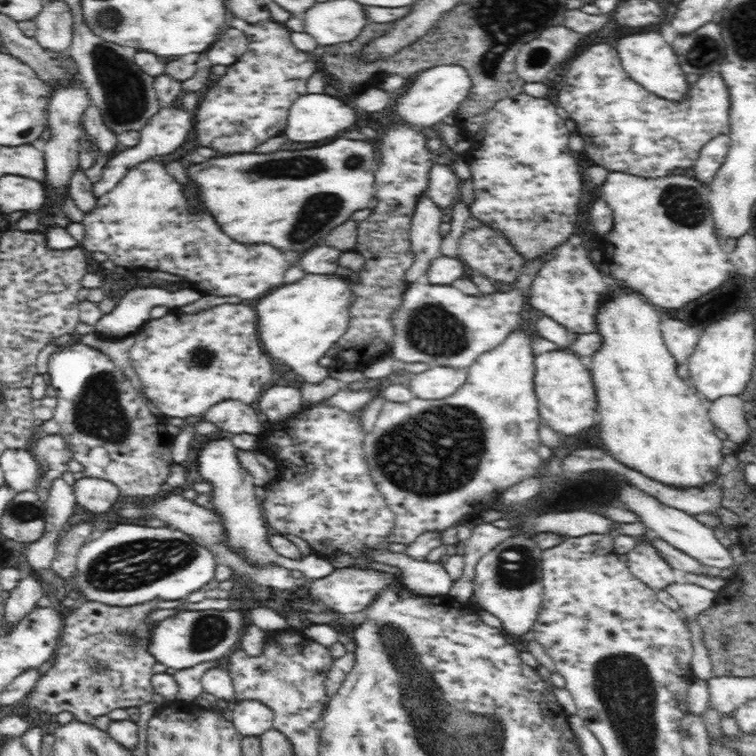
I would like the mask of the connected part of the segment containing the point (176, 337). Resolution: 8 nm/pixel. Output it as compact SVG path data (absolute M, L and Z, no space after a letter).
M221 304L198 314L166 314L164 318L150 320L134 334L134 338L136 344L132 346L129 356L131 366L140 377L146 397L156 408L160 408L161 417L200 417L210 407L226 400L256 404L264 390L272 385L276 374L271 356L259 346L257 313L244 304Z

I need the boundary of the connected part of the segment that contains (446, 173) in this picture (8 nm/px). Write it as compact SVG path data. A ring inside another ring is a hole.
M434 163L429 172L429 186L427 196L438 207L449 211L453 204L460 198L458 186L459 177L454 173L452 164Z

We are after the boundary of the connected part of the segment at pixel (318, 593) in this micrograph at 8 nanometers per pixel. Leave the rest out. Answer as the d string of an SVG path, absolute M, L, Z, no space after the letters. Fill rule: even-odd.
M348 566L335 568L332 574L324 578L313 579L313 581L308 583L310 585L308 592L314 601L320 601L329 610L333 610L333 612L338 612L344 616L366 610L392 580L393 576L390 573Z

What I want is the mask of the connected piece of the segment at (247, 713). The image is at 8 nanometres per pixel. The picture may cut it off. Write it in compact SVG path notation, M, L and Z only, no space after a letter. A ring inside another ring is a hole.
M258 700L238 702L233 710L232 721L244 738L260 737L273 729L273 710Z

